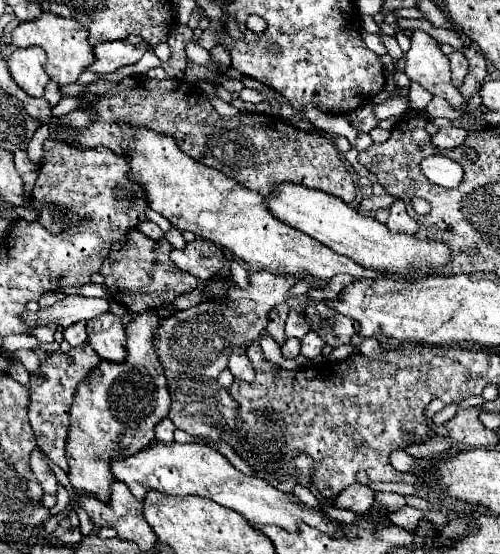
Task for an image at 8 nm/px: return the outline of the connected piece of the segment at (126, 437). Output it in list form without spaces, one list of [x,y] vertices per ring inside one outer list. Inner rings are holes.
[[[156,308],[136,314],[130,324],[126,324],[126,360],[100,360],[88,378],[78,384],[72,402],[66,458],[70,466],[70,484],[80,494],[96,496],[106,502],[110,496],[110,484],[114,482],[114,476],[110,474],[110,460],[116,456],[130,456],[146,448],[154,440],[154,426],[168,416],[168,382],[154,346],[154,336],[162,320],[164,316],[158,316]]]

